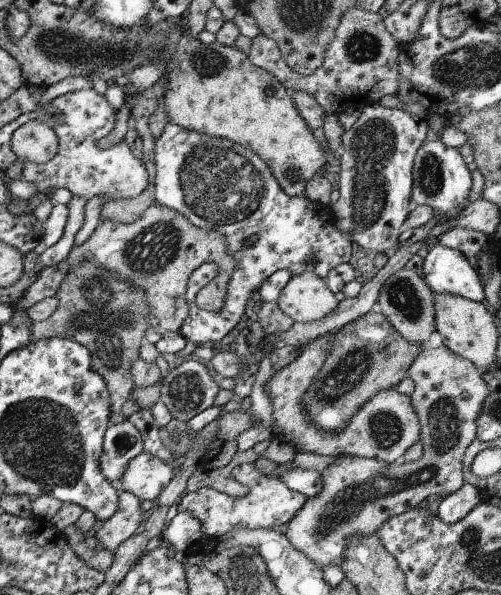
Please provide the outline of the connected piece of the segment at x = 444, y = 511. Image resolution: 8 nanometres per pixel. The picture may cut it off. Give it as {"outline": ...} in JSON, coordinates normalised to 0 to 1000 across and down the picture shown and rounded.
{"outline":[[[924,810],[920,820],[898,832],[890,832],[872,854],[872,867],[888,881],[904,881],[928,871],[956,844],[966,839],[956,820],[934,810]]]}

